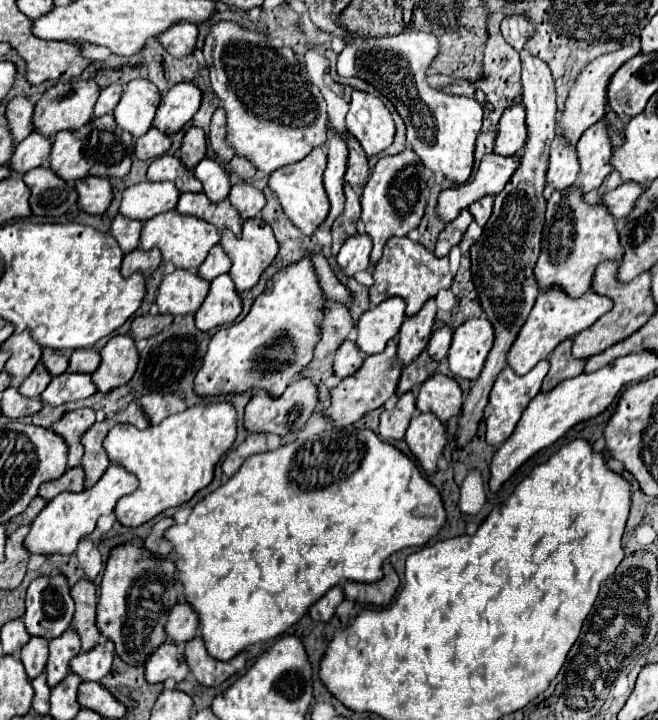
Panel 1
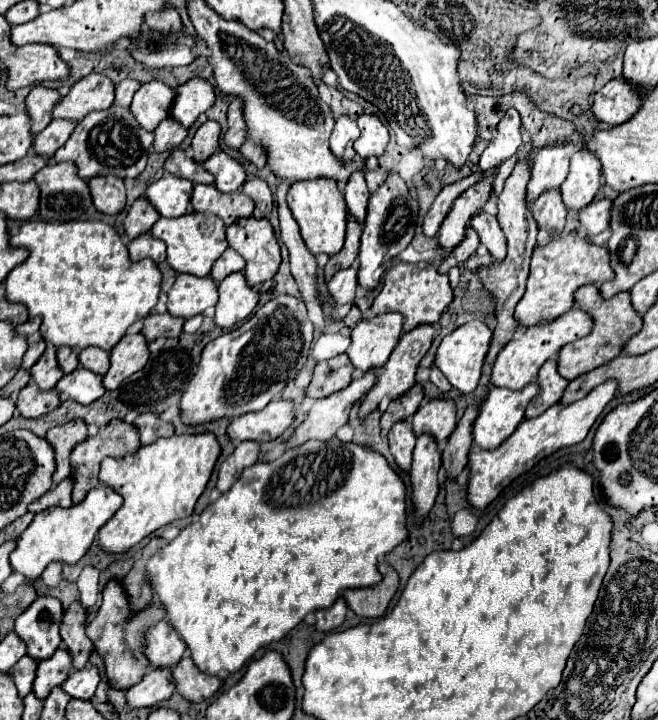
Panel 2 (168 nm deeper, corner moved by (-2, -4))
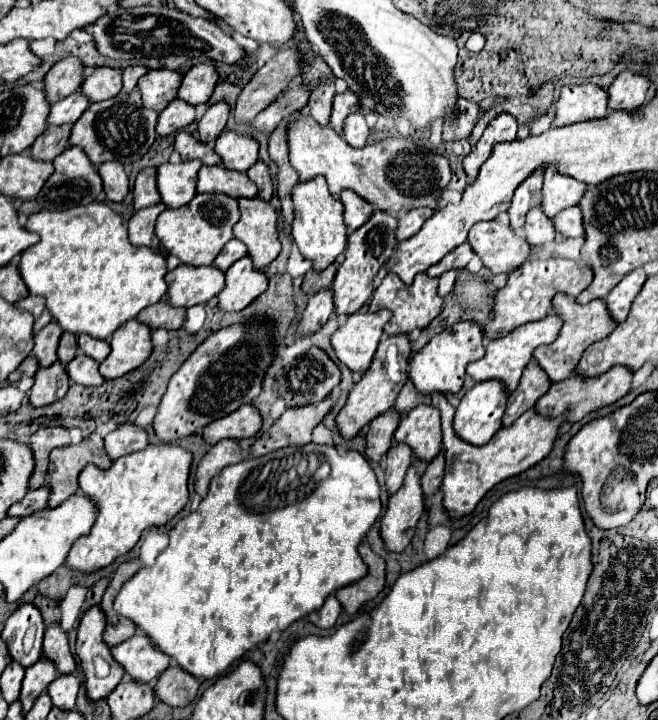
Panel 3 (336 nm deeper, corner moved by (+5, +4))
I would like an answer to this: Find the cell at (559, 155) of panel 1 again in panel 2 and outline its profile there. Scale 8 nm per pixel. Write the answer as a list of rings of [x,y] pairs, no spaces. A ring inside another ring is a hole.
[[[549,190],[549,192],[541,194],[535,200],[531,212],[533,212],[533,218],[535,218],[539,230],[547,230],[549,236],[557,236],[559,232],[563,232],[567,210],[561,202],[559,190]]]

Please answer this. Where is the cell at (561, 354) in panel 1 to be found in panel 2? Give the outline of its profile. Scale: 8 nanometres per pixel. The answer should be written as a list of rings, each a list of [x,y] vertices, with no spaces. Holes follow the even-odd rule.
[[[547,360],[547,364],[543,364],[543,368],[539,370],[537,384],[539,384],[539,392],[529,402],[529,406],[525,410],[525,418],[535,418],[541,412],[545,412],[549,406],[557,404],[569,382],[563,376],[559,376],[557,362],[555,360]]]

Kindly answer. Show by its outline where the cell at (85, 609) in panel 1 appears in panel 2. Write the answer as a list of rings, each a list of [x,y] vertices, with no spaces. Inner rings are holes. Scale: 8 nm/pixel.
[[[75,602],[69,606],[69,610],[63,616],[61,622],[61,638],[67,648],[67,652],[73,658],[73,668],[81,670],[87,666],[89,654],[93,652],[93,642],[85,634],[85,624],[87,624],[87,612],[79,608],[81,604]]]

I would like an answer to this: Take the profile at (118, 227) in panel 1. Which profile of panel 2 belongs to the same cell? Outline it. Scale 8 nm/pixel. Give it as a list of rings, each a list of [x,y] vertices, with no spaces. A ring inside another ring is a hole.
[[[137,198],[133,206],[129,208],[129,214],[125,218],[125,232],[129,238],[137,238],[143,232],[149,232],[151,226],[159,220],[159,212],[151,208],[147,198]]]

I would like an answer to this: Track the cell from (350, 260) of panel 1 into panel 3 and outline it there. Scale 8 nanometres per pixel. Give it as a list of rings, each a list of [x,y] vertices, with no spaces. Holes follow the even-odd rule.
[[[332,286],[322,288],[308,300],[308,308],[304,310],[302,320],[300,320],[300,334],[314,334],[326,324],[326,320],[330,318],[334,310],[332,300],[334,300]]]

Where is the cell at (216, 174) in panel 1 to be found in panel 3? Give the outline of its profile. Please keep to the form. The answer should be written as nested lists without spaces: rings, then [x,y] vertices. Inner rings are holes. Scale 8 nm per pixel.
[[[224,130],[214,146],[226,170],[246,172],[258,160],[258,142],[250,136],[240,136],[236,132]]]

